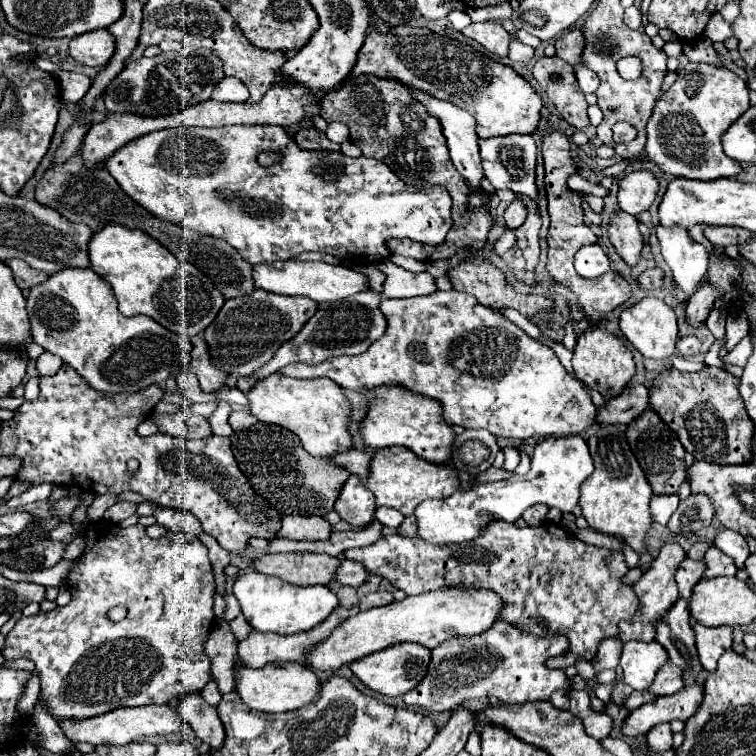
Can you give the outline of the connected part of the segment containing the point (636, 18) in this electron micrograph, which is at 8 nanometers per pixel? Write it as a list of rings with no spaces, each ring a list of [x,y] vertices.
[[[631,6],[631,8],[627,8],[625,10],[625,24],[629,26],[629,28],[633,28],[633,30],[637,30],[639,26],[641,26],[641,12],[635,8],[635,6]]]

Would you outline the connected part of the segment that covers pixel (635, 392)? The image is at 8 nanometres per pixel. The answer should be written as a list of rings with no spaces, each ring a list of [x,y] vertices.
[[[633,384],[619,396],[611,398],[605,408],[599,408],[599,424],[631,424],[649,406],[649,388],[645,384]]]

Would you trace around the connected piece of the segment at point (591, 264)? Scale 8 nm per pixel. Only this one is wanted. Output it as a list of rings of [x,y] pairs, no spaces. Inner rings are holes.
[[[591,244],[591,246],[583,246],[575,254],[575,270],[583,278],[599,278],[607,274],[611,268],[609,268],[609,258],[603,252],[603,248],[599,244]]]

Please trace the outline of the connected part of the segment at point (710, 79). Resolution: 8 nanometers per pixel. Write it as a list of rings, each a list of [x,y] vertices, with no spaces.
[[[689,62],[679,68],[675,84],[661,94],[651,112],[643,160],[659,166],[671,178],[691,178],[701,182],[735,178],[743,172],[741,162],[723,154],[721,138],[725,130],[731,128],[731,122],[749,108],[749,88],[733,70]]]

